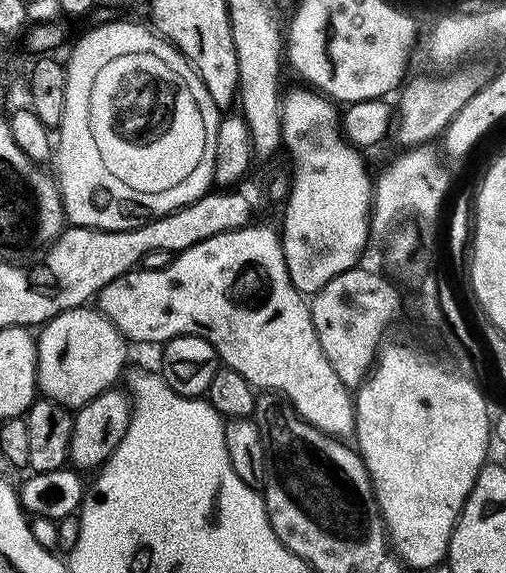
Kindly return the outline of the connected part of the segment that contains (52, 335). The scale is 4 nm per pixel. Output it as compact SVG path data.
M84 307L63 311L43 324L36 340L36 381L39 392L54 403L79 409L113 386L112 378L123 372L126 340L103 315L92 315Z

